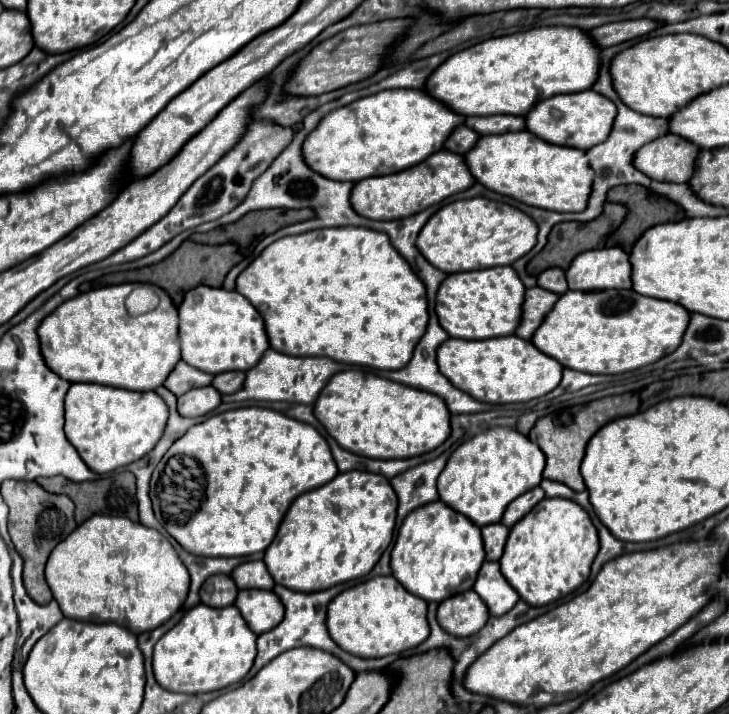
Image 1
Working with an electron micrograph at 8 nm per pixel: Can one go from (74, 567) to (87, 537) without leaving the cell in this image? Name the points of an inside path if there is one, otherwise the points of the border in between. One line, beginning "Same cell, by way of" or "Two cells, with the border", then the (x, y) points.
Same cell, by way of (85, 553)

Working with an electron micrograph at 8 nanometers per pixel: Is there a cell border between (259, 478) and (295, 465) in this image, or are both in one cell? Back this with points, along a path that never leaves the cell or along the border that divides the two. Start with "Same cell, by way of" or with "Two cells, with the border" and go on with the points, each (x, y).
Same cell, by way of (282, 469)

